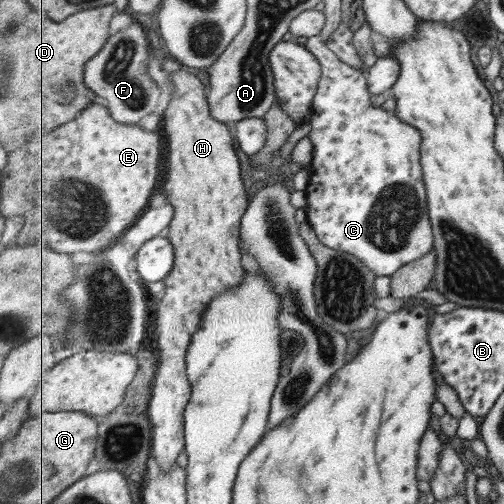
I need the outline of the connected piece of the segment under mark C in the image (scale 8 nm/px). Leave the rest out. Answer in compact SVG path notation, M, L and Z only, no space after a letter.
M317 35L307 39L306 47L318 57L322 64L323 74L319 83L317 94L314 98L313 112L311 116L311 130L308 133L315 145L314 159L309 170L309 185L305 189L307 204L305 207L307 219L319 236L323 245L329 246L337 251L345 251L355 255L363 261L368 268L371 268L377 277L392 277L407 264L423 258L429 251L434 249L434 229L430 220L430 212L427 206L426 176L423 175L421 160L421 144L423 135L419 129L404 121L395 111L387 111L385 108L373 106L371 102L370 84L367 83L367 73L363 70L353 68L346 61L343 61L335 54L328 44L323 42L323 37Z

